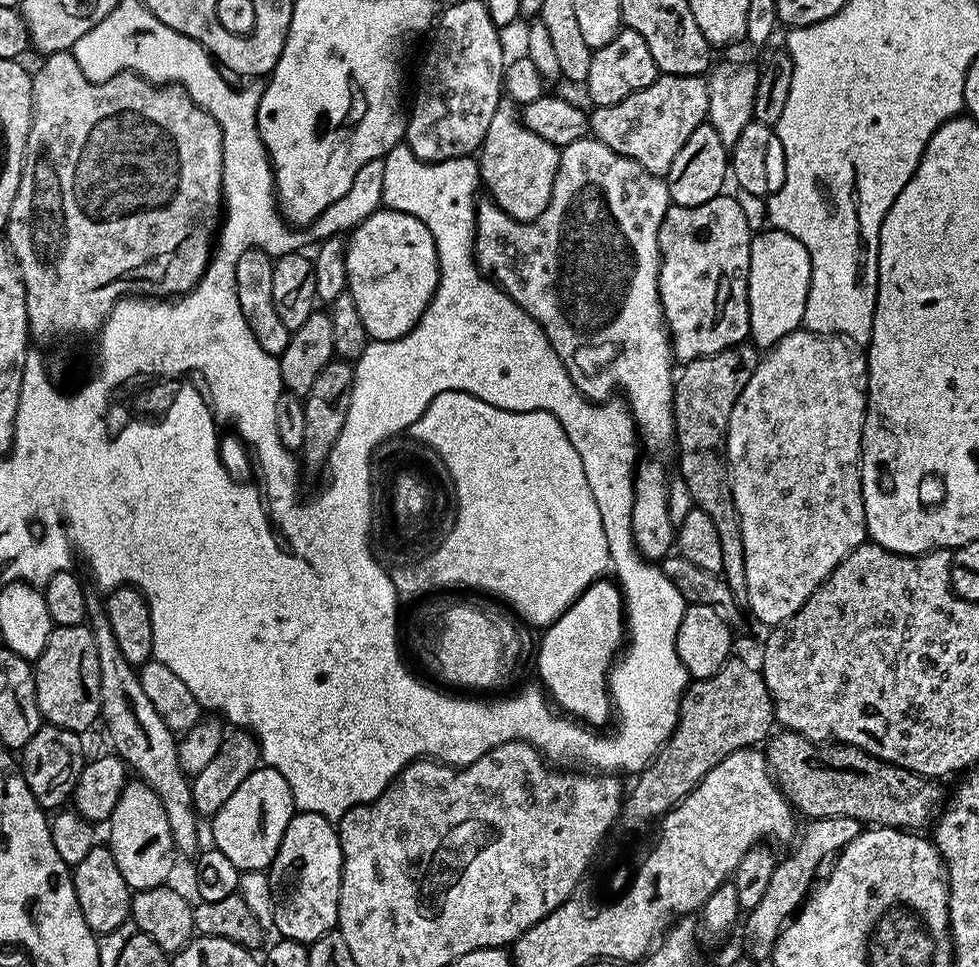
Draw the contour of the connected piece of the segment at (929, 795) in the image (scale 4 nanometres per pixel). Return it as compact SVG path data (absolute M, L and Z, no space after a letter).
M787 730L777 731L775 736L766 748L768 766L772 770L776 785L801 817L804 815L812 820L821 820L845 816L851 820L860 821L864 826L924 830L920 828L926 827L928 823L929 827L933 823L938 812L938 805L945 799L944 792L936 785L939 783L935 779L887 764L885 760L875 760L861 748L835 742L824 742L818 746L817 741L808 740L802 734Z

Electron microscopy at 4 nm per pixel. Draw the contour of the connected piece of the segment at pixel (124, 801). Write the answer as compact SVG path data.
M136 778L124 787L118 798L118 806L114 806L114 814L106 822L107 828L107 847L111 848L114 862L118 862L118 870L122 870L122 878L126 878L129 888L141 892L169 883L168 875L178 861L178 853L172 847L166 810L162 810L158 794L154 794L148 784Z

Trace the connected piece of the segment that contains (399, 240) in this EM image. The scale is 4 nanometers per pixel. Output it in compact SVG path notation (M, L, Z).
M384 206L380 211L370 214L370 218L366 218L357 228L351 229L344 253L347 292L354 298L354 306L358 306L358 315L362 318L362 326L366 326L366 334L372 340L402 338L422 318L438 286L438 254L435 253L430 230L418 218Z

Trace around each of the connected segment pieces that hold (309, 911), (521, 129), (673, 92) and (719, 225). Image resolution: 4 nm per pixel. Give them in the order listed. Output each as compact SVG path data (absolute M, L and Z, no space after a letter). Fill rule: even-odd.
M297 811L282 834L278 854L272 867L267 869L274 898L274 928L285 940L296 940L305 946L313 940L325 936L337 927L340 919L340 879L344 873L344 855L340 845L337 825L327 820L322 814Z
M504 98L498 110L494 110L494 118L490 118L490 130L486 130L486 138L478 149L478 163L480 182L483 191L492 195L491 203L510 214L510 218L533 221L550 202L560 165L560 149L527 128L518 115L517 105Z
M657 75L656 81L618 102L614 106L593 107L590 132L610 150L638 162L650 174L667 177L678 150L686 138L708 118L708 81L704 76Z
M721 194L710 198L710 202L702 202L702 206L672 204L666 210L662 226L658 230L660 247L658 294L664 311L664 322L672 341L672 355L680 362L718 354L749 339L748 275L754 228L748 225L748 216L744 213L743 206L728 195Z

